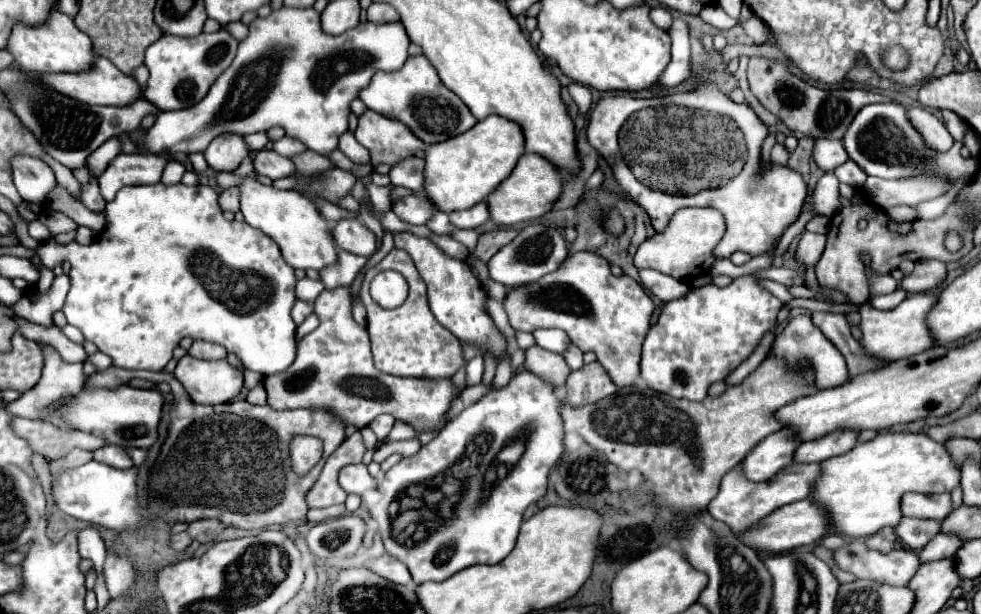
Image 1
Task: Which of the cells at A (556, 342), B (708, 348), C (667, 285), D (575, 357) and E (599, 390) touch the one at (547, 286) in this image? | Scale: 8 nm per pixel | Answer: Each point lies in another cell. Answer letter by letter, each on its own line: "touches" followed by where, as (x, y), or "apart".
A: touches (553, 328)
B: touches (640, 352)
C: touches (644, 288)
D: touches (577, 347)
E: touches (607, 374)

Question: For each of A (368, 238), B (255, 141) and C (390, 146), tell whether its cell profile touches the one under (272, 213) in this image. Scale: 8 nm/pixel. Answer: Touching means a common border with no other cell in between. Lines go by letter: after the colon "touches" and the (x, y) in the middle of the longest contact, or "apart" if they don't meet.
A: touches (331, 238)
B: apart
C: apart

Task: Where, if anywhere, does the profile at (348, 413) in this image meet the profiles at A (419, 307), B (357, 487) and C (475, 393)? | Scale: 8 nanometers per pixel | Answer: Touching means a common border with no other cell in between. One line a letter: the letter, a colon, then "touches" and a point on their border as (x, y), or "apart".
A: touches (390, 373)
B: apart
C: touches (452, 403)

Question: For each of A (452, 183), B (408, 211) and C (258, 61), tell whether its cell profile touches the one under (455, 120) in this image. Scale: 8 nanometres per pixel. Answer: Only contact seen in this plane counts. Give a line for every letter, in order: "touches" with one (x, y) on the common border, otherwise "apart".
A: touches (454, 137)
B: apart
C: touches (378, 71)

